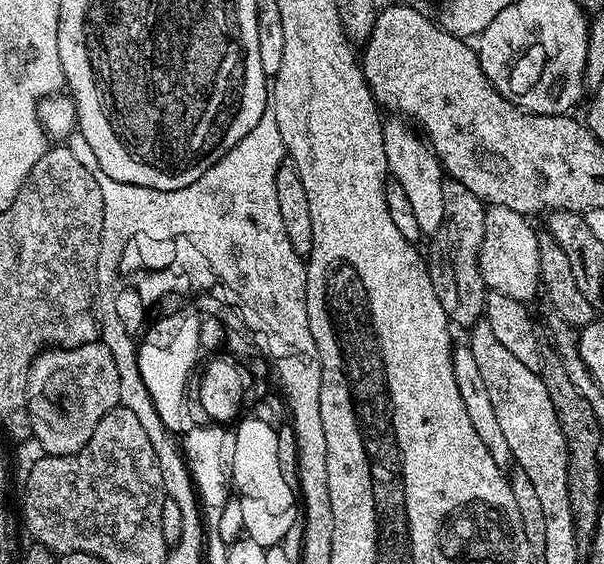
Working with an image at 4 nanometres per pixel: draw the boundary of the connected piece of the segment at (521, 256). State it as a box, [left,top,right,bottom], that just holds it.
[479,204,541,302]

